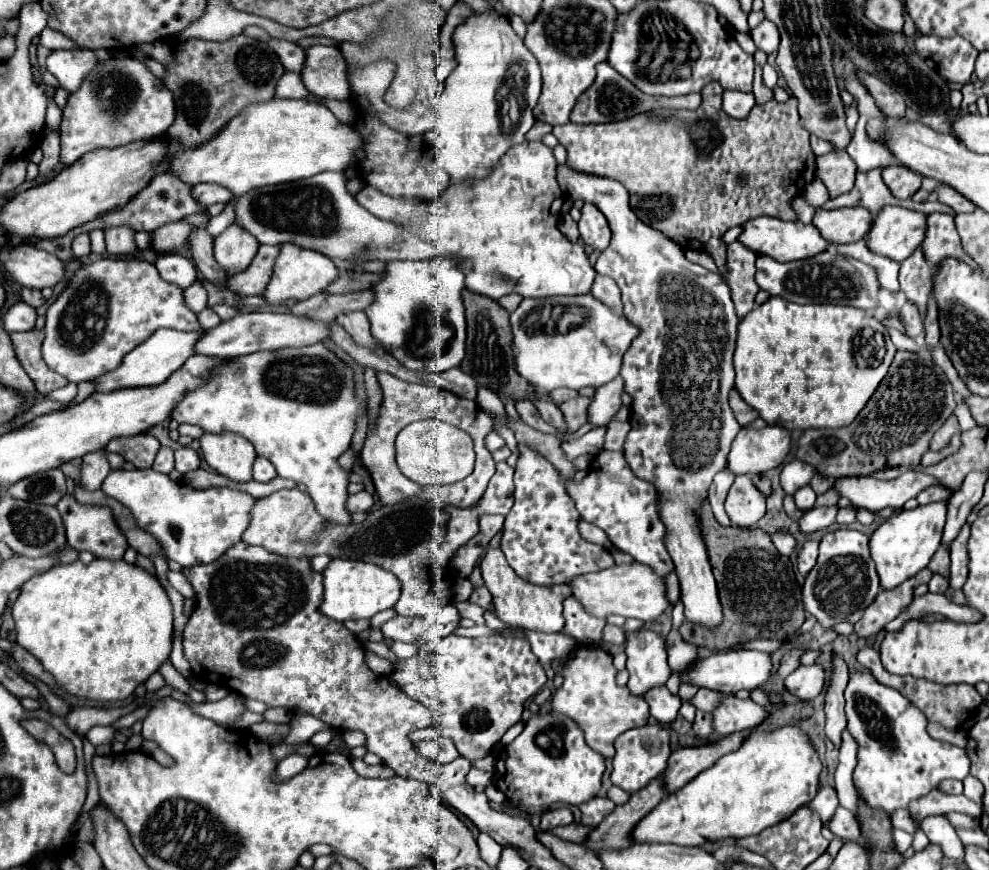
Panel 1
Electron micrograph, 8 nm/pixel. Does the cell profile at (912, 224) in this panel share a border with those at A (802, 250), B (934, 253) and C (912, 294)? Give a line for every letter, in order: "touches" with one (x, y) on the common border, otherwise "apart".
A: apart
B: touches (925, 232)
C: touches (911, 254)

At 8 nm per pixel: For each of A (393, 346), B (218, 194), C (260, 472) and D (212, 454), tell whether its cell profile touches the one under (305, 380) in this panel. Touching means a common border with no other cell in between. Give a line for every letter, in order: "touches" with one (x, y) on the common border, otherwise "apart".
A: apart
B: apart
C: touches (270, 462)
D: touches (236, 434)

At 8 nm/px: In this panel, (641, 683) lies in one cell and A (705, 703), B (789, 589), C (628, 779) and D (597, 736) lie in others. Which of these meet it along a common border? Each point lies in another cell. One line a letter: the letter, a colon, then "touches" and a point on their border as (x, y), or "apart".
A: apart
B: apart
C: apart
D: touches (632, 692)

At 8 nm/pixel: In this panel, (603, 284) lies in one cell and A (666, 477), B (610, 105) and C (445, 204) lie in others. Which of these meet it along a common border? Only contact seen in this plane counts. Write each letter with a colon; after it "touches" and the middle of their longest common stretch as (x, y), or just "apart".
A: touches (618, 288)
B: apart
C: touches (592, 283)

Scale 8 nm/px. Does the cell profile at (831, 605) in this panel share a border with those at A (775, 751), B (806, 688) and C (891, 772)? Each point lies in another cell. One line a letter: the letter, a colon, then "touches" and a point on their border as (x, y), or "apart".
A: apart
B: apart
C: apart

